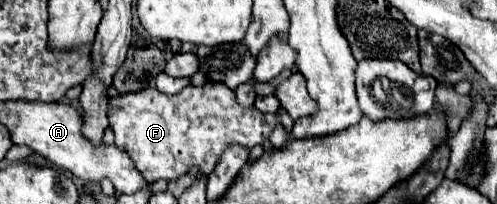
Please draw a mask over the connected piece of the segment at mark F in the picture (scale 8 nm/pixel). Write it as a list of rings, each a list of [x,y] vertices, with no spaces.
[[[188,84],[178,94],[164,94],[158,88],[118,94],[108,100],[108,122],[116,146],[128,152],[136,170],[148,182],[156,182],[160,178],[176,180],[190,166],[210,174],[226,144],[240,144],[244,148],[262,144],[278,120],[272,114],[258,112],[254,106],[242,108],[236,104],[234,90],[224,84]]]

